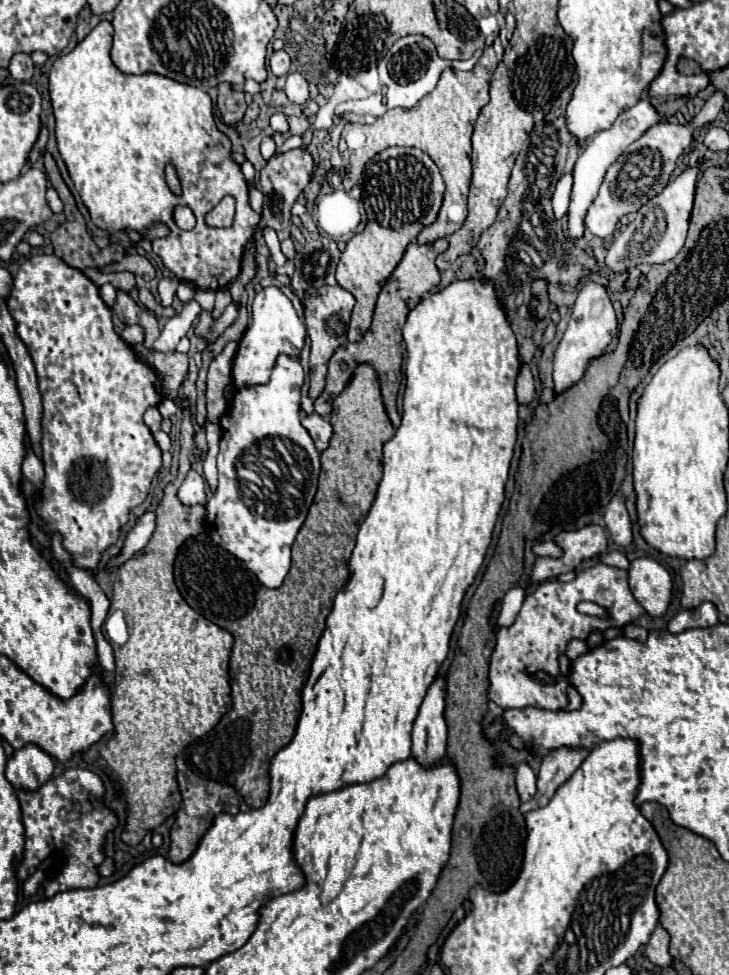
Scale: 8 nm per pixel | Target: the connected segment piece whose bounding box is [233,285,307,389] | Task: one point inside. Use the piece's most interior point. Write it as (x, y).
(275, 328)

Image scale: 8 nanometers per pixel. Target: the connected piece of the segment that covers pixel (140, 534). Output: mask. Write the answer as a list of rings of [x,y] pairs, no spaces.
[[[145,513],[143,517],[139,517],[137,525],[129,531],[129,535],[127,535],[127,539],[125,539],[123,553],[121,553],[117,559],[113,559],[113,561],[109,563],[109,567],[117,567],[117,565],[125,563],[125,561],[131,559],[137,551],[141,551],[141,549],[149,543],[149,539],[151,539],[151,535],[153,535],[153,529],[155,529],[155,513]]]

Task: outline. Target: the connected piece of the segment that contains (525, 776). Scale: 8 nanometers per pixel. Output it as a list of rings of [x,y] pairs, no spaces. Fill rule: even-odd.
[[[521,763],[519,769],[517,769],[517,792],[519,794],[520,800],[525,803],[525,801],[531,801],[533,795],[535,795],[535,773],[531,771],[531,767],[527,763]]]

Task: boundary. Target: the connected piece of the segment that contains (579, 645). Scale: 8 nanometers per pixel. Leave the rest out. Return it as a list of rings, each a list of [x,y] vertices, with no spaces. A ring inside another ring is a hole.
[[[571,639],[569,641],[569,645],[567,645],[567,649],[565,649],[565,653],[567,653],[567,657],[573,661],[573,659],[577,659],[577,655],[583,655],[583,653],[587,653],[589,651],[589,647],[587,647],[587,643],[583,641],[583,639]]]

